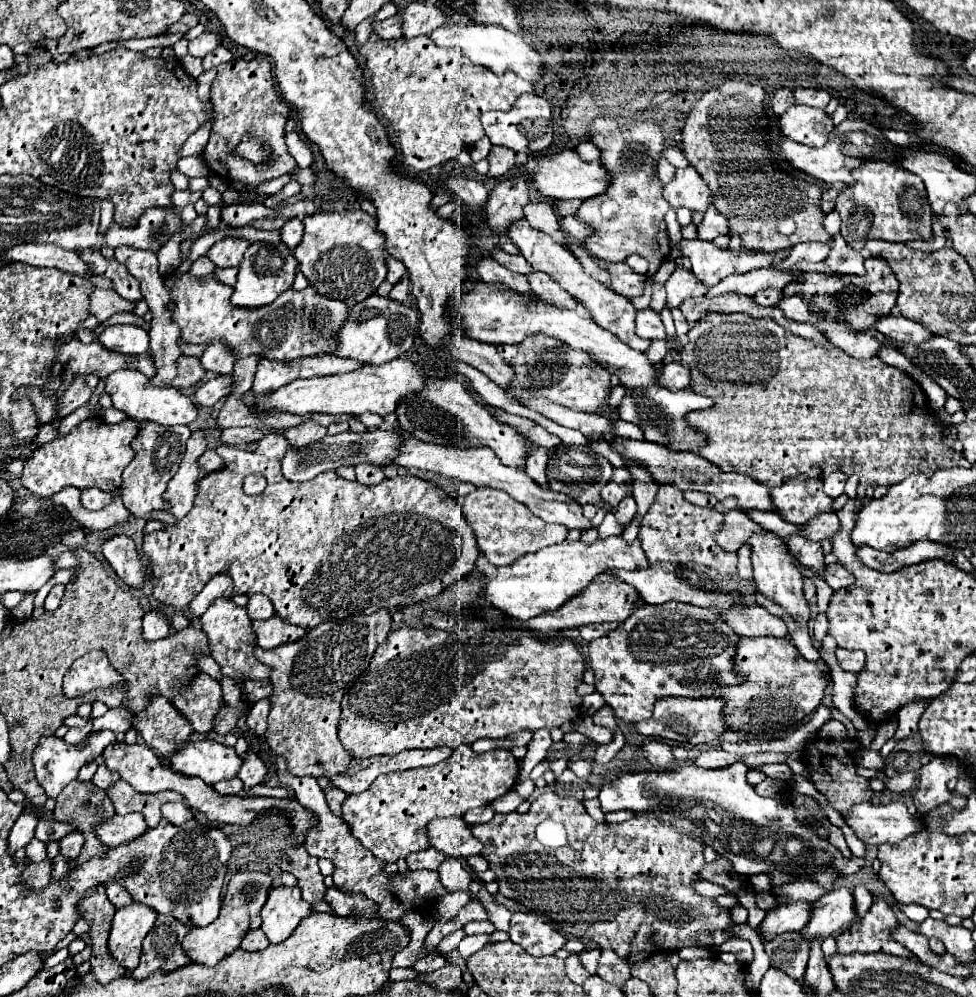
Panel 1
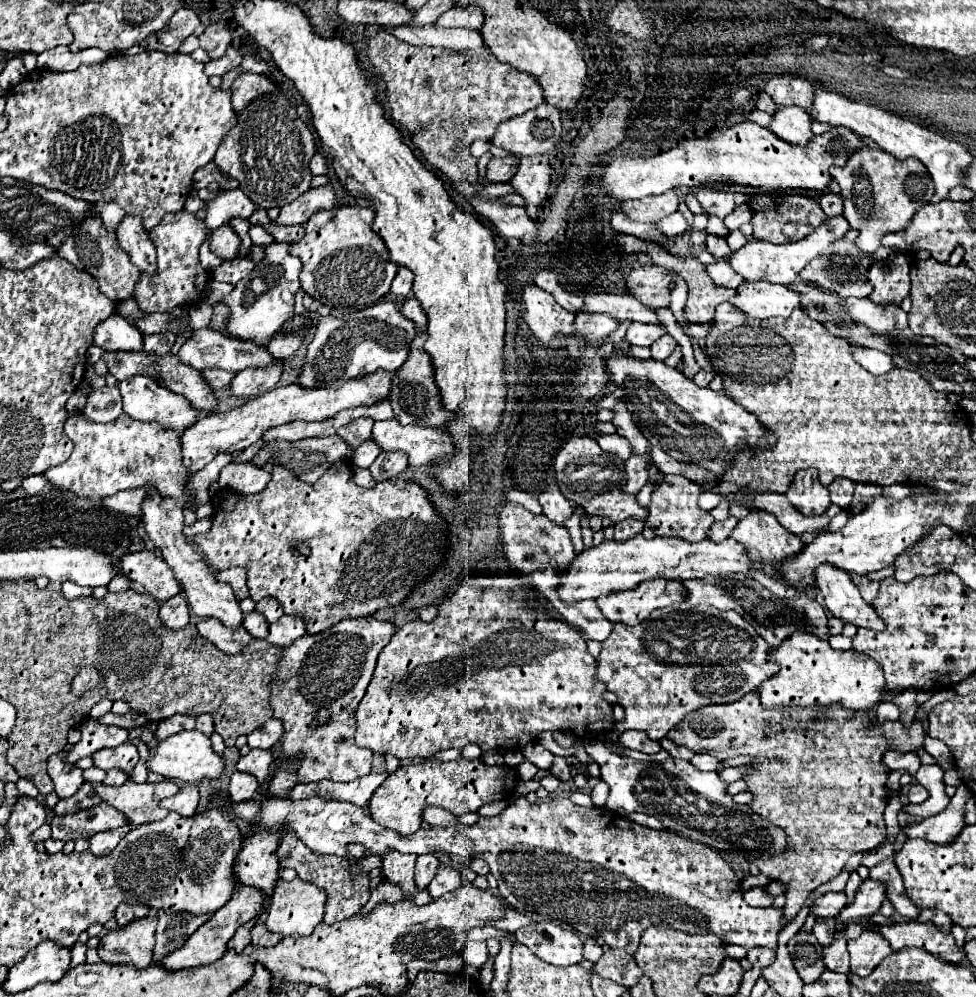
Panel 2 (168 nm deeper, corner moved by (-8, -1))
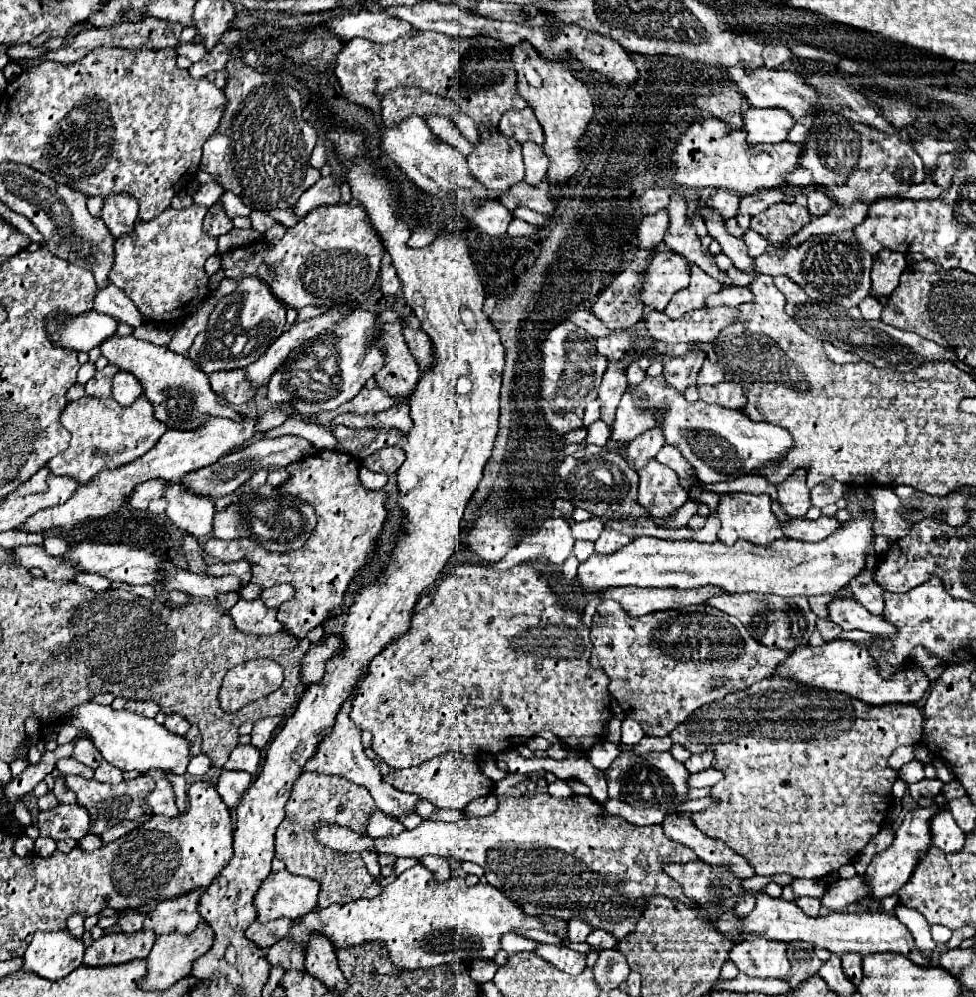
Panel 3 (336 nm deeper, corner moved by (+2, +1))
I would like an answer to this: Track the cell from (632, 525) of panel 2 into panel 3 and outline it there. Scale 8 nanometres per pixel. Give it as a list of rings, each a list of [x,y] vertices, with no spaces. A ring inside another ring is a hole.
[[[605,528],[599,540],[595,542],[595,554],[615,554],[615,550],[619,550],[619,546],[627,546],[627,542],[631,542],[629,536]]]

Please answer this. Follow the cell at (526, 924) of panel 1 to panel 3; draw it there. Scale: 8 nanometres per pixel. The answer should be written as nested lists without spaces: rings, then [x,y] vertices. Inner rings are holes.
[[[539,944],[535,954],[539,954],[547,962],[555,964],[561,972],[567,972],[571,976],[577,976],[577,974],[581,974],[587,968],[585,966],[585,954],[579,954],[579,952],[575,952],[575,950],[567,948],[567,946]]]

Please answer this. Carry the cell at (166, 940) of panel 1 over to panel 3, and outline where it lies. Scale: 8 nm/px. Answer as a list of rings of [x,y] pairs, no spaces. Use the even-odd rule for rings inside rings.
[[[193,890],[191,894],[163,900],[155,906],[151,914],[145,918],[145,928],[153,930],[157,936],[169,932],[189,934],[201,924],[199,916],[199,896],[201,890]]]

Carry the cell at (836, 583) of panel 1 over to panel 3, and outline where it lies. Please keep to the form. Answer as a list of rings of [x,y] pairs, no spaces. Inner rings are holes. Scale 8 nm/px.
[[[875,564],[865,566],[863,574],[859,574],[859,578],[853,578],[849,582],[849,588],[851,588],[851,592],[853,592],[853,596],[859,604],[863,604],[871,614],[881,616],[883,610],[885,610],[883,588],[879,584],[875,584],[873,572],[875,572]]]

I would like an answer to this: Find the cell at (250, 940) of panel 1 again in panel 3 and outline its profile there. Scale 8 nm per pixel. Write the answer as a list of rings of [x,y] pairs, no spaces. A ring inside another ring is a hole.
[[[275,918],[273,922],[253,922],[245,936],[253,940],[259,948],[271,948],[275,942],[283,940],[287,936],[287,930],[291,928],[289,918]]]

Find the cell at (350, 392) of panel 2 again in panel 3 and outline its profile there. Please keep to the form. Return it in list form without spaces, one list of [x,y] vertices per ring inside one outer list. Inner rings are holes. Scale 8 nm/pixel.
[[[267,410],[263,416],[243,418],[243,422],[235,422],[235,420],[229,420],[229,418],[211,418],[211,420],[207,420],[207,424],[203,428],[193,430],[193,432],[167,430],[167,434],[163,434],[163,438],[147,454],[143,454],[143,458],[137,458],[135,462],[129,462],[127,466],[119,466],[115,470],[103,470],[103,474],[97,474],[91,482],[81,484],[77,488],[77,492],[65,504],[35,512],[17,530],[33,532],[33,534],[45,534],[45,532],[51,532],[51,530],[57,530],[57,528],[73,530],[77,524],[83,524],[85,520],[105,518],[105,516],[117,512],[127,502],[127,498],[133,494],[137,484],[143,484],[151,478],[163,478],[163,480],[169,480],[169,482],[177,482],[187,472],[205,468],[205,466],[213,464],[215,460],[219,460],[221,456],[225,456],[225,454],[233,452],[235,448],[243,446],[251,438],[253,430],[255,432],[265,432],[265,430],[271,430],[275,426],[281,426],[285,420],[287,420],[285,412]]]

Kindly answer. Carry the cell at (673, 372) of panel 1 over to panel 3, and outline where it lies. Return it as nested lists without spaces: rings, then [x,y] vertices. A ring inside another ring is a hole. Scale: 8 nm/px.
[[[709,360],[703,364],[697,384],[719,384],[725,380],[725,372],[719,370],[719,366],[713,366]]]

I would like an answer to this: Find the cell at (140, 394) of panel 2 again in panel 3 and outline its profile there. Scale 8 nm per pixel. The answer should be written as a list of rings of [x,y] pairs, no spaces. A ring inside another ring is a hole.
[[[117,372],[113,378],[111,386],[111,396],[121,404],[121,406],[131,406],[135,398],[143,394],[143,388],[139,386],[139,380],[129,374],[129,372]]]

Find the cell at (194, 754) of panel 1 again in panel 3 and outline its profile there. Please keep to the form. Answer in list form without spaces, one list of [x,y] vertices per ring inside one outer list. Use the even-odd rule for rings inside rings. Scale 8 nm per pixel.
[[[89,700],[85,704],[75,706],[67,714],[67,724],[89,734],[89,740],[99,748],[101,756],[121,770],[147,772],[147,770],[157,768],[165,772],[171,770],[173,774],[179,775],[187,772],[187,764],[189,764],[187,740],[167,732],[165,726],[159,726],[151,718],[133,714],[129,710],[113,710],[111,706],[101,706]]]

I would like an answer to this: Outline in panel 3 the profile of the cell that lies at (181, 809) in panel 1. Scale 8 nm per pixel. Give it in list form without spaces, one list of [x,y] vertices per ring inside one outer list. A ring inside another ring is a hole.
[[[149,770],[151,778],[155,778],[155,788],[151,794],[147,794],[147,802],[153,810],[153,814],[163,814],[163,816],[177,816],[177,806],[175,806],[175,794],[173,786],[161,770]]]

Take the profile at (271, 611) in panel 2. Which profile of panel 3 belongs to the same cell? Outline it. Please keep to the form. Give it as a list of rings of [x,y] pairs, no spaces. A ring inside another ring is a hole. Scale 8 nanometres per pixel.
[[[279,584],[279,586],[273,586],[273,588],[267,588],[263,590],[261,594],[261,600],[265,602],[267,608],[279,608],[285,600],[291,600],[295,594],[295,588],[293,586],[287,586],[287,584]]]

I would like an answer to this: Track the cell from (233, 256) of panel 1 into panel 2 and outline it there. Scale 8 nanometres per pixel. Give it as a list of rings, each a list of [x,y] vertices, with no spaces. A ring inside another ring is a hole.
[[[223,224],[221,228],[217,228],[211,236],[211,250],[223,260],[237,258],[239,256],[239,244],[241,244],[241,240],[229,224]]]

